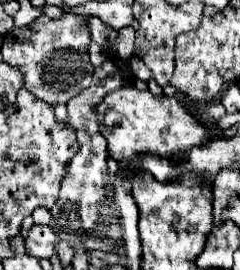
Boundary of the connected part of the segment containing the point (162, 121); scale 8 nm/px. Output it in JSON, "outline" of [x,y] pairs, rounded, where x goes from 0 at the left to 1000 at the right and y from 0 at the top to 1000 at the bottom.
{"outline":[[[521,322],[463,337],[396,396],[413,441],[413,493],[446,515],[454,581],[479,596],[546,596],[571,567],[629,567],[596,596],[596,626],[638,641],[654,670],[721,670],[754,648],[754,626],[721,611],[721,567],[788,567],[804,544],[854,537],[871,522],[871,485],[854,463],[821,456],[771,396],[729,359],[646,359],[629,337],[579,337],[563,322]]]}

